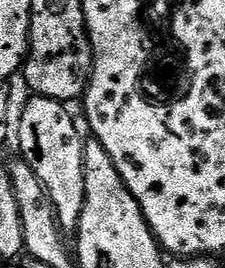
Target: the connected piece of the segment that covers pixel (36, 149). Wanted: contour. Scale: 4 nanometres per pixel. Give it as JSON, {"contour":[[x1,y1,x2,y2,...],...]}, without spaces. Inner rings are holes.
{"contour":[[33,96,31,100,32,102,20,113,19,156,47,187,61,230,65,234,72,235,80,226,80,216,86,199,84,178,86,141,85,138,80,138,80,129,76,126,75,119,68,114,69,106,65,102,38,96]]}

